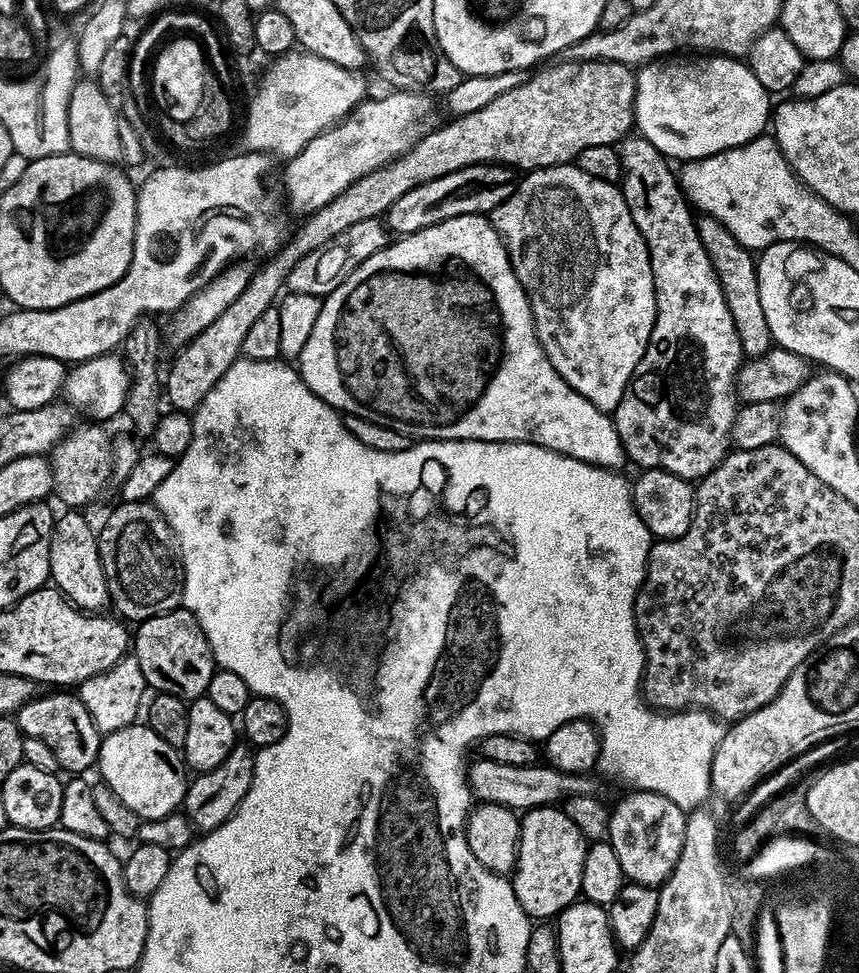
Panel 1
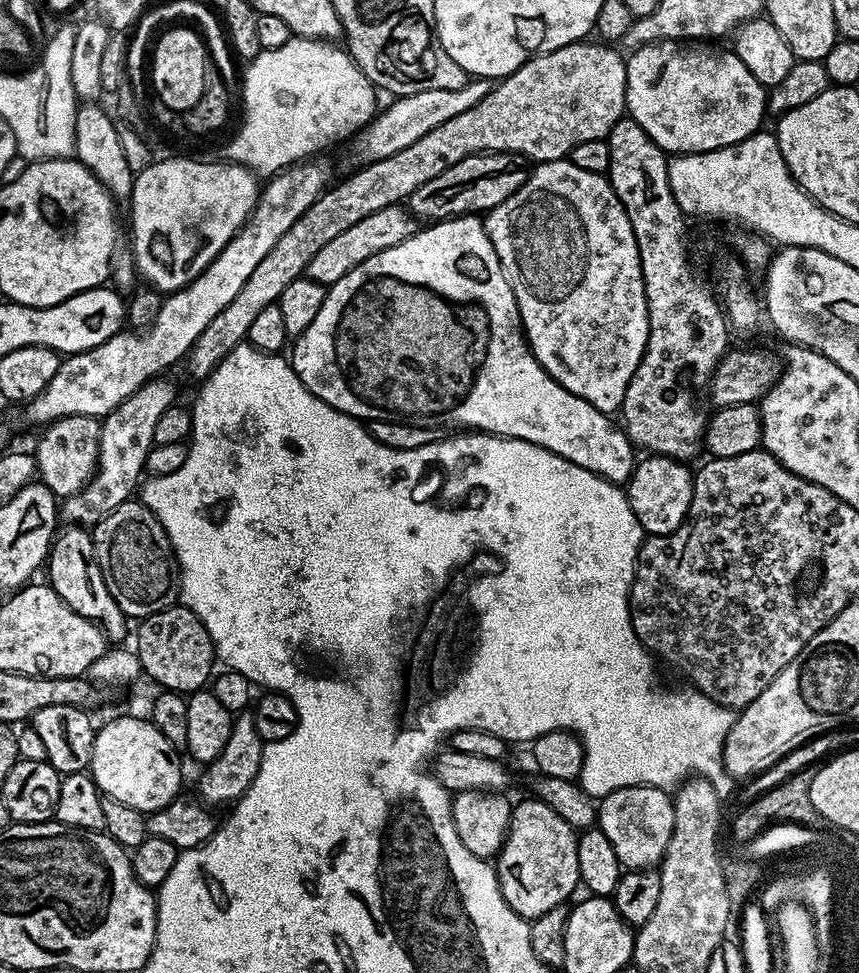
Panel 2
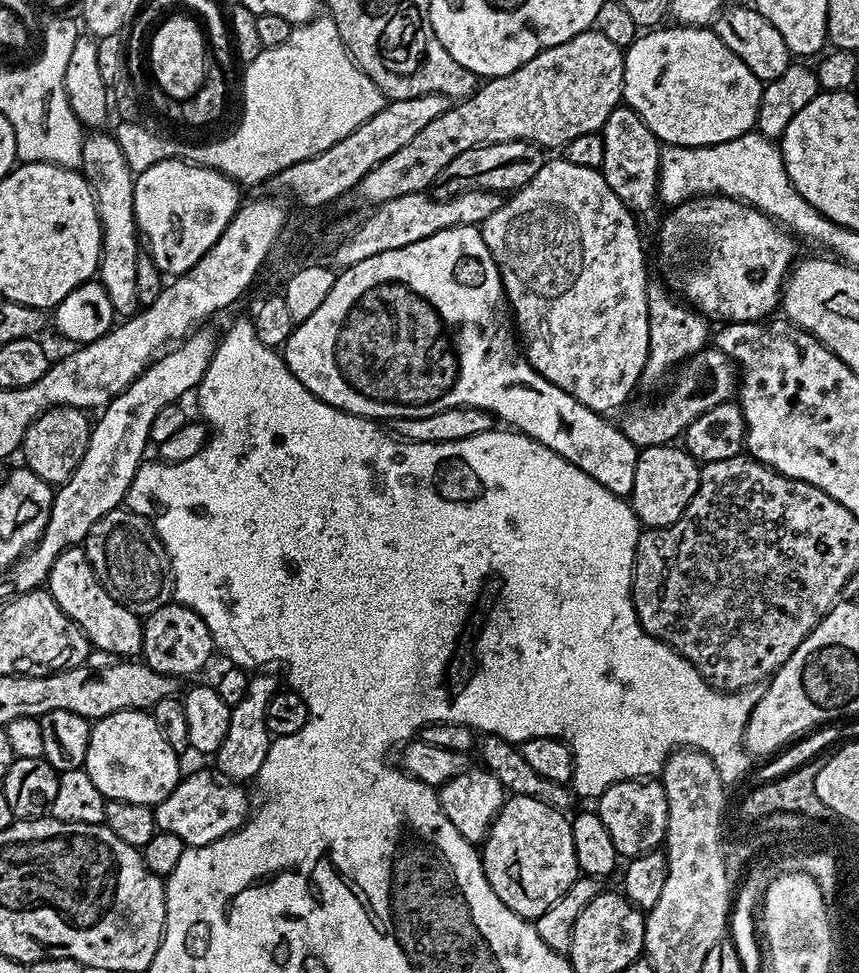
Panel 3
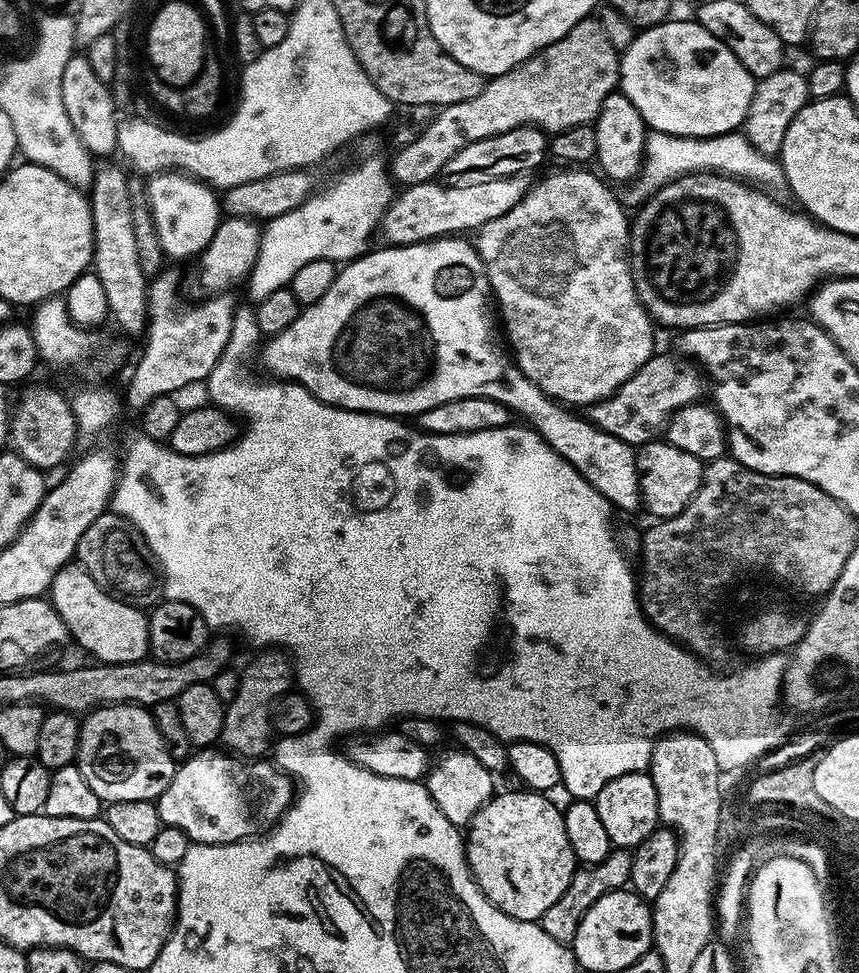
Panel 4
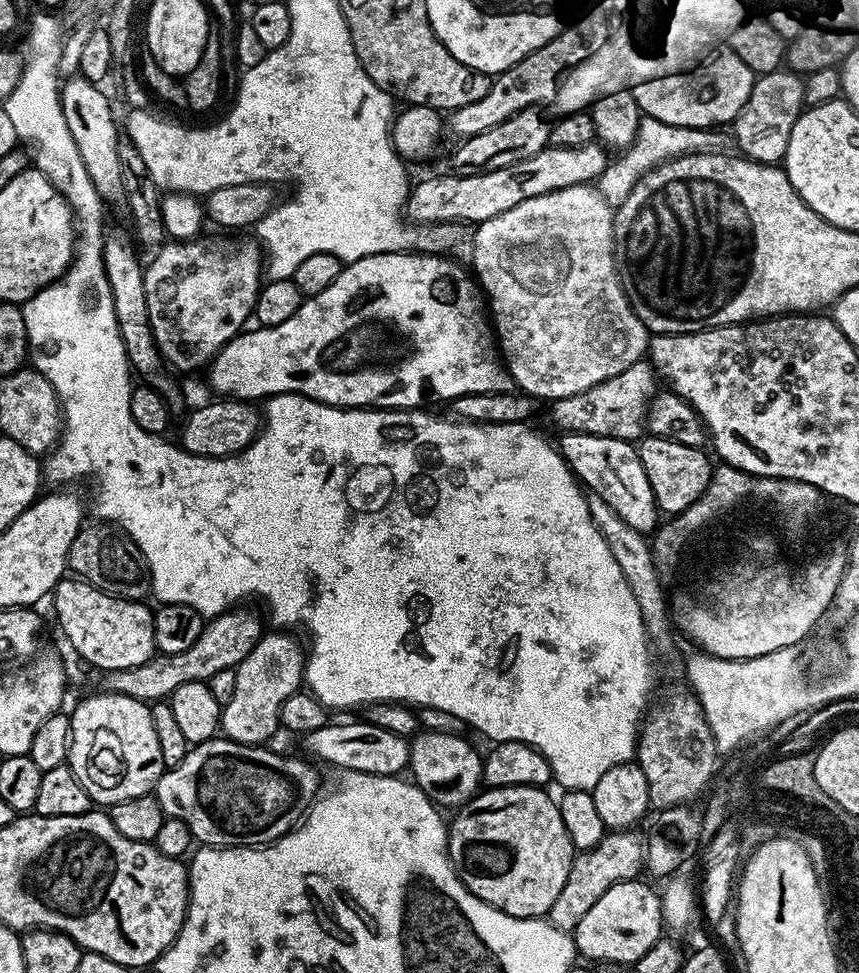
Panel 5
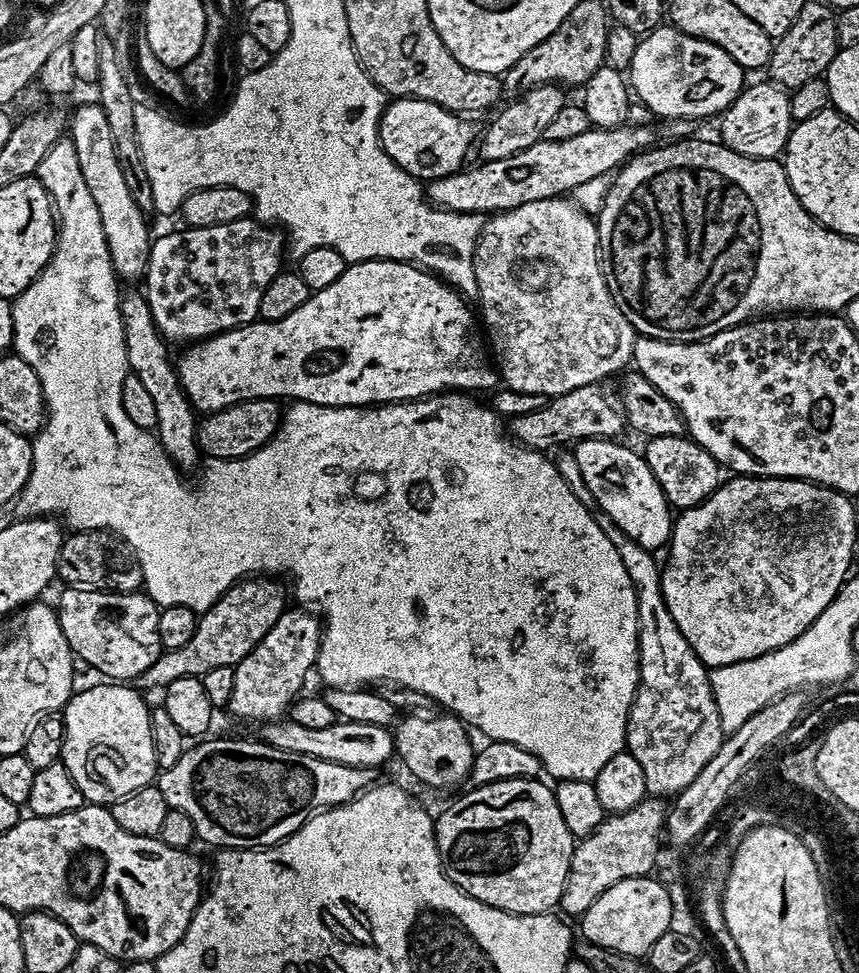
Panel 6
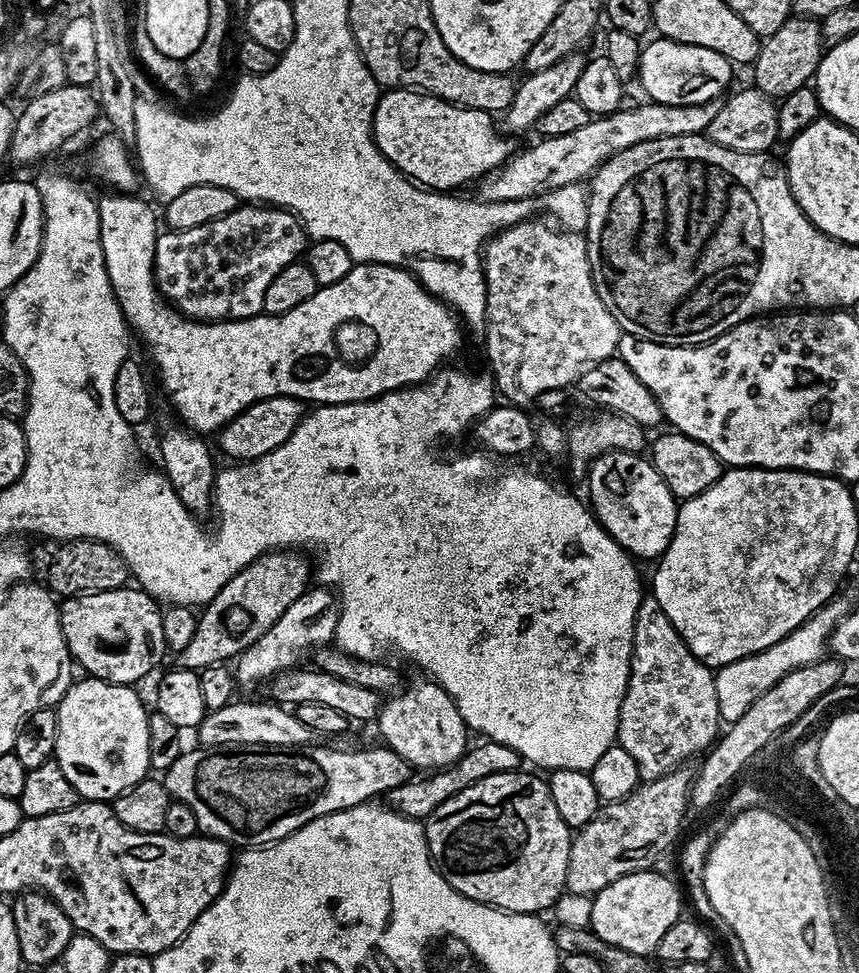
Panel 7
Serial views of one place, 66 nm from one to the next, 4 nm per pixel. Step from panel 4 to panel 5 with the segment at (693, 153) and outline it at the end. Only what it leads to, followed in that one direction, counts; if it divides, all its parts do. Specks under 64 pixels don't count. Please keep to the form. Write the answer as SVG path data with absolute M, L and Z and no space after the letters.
M641 115L640 128L636 131L634 142L629 148L623 149L617 158L609 159L604 172L598 178L598 188L605 197L616 202L623 202L626 194L638 183L641 178L656 168L659 164L665 164L667 160L673 160L675 156L689 156L691 152L719 152L724 148L724 136L720 130L707 128L687 128L686 126L667 125L658 118Z

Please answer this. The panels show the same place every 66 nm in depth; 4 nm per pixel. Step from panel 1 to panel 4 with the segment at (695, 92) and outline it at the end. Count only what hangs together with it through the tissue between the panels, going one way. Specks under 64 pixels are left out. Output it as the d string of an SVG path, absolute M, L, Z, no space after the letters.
M669 18L658 26L643 29L620 59L619 89L633 102L634 108L655 132L675 136L708 137L737 131L744 123L753 101L757 81L741 64L741 60L720 39L714 37L695 20Z

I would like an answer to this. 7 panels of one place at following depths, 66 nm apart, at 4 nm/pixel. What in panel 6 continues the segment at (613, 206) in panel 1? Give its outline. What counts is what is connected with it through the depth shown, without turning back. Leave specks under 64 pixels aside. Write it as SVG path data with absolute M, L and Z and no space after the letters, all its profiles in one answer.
M553 198L551 200L539 200L538 202L526 202L509 212L502 212L493 215L485 223L476 239L476 253L474 254L474 278L476 279L475 299L480 300L480 316L482 328L488 331L488 340L492 343L491 359L498 373L502 384L514 391L520 392L524 396L530 394L542 394L546 397L561 396L578 386L587 384L600 384L607 376L612 376L616 371L629 367L634 342L638 333L632 329L630 322L618 310L614 298L608 289L608 277L602 267L602 257L600 255L600 239L596 229L596 221L587 212L583 212L578 205L568 198Z

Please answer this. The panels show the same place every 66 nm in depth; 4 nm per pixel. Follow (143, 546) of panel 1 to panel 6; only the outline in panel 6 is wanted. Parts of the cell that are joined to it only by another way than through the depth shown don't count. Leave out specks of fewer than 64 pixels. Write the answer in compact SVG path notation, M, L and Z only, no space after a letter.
M104 529L72 532L65 535L58 562L57 577L70 588L91 588L98 592L139 592L144 583L142 566L131 546Z

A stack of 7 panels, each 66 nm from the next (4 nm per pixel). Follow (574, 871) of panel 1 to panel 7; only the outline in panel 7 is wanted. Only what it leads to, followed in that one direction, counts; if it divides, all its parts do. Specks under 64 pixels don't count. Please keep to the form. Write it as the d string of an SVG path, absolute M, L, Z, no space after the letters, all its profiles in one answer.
M525 770L507 772L506 774L490 774L490 778L482 778L482 782L474 782L474 786L466 786L462 794L454 794L454 798L446 798L438 810L434 810L428 815L427 820L423 821L424 837L428 843L428 855L432 858L442 878L450 882L458 894L462 894L471 900L477 900L480 904L488 904L491 908L500 908L503 912L527 912L529 914L540 914L543 908L551 909L556 901L565 891L566 870L568 869L568 859L572 849L573 833L568 824L562 822L562 814L558 814L554 807L554 798L550 798L547 779L543 775L531 776Z

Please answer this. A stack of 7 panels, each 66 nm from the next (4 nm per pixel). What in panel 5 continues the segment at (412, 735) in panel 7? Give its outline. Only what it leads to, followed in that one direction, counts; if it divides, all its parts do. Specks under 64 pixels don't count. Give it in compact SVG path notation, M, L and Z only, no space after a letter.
M427 730L411 737L412 753L408 759L411 779L441 809L459 809L481 791L484 762L481 753L476 753L466 741L464 736Z

